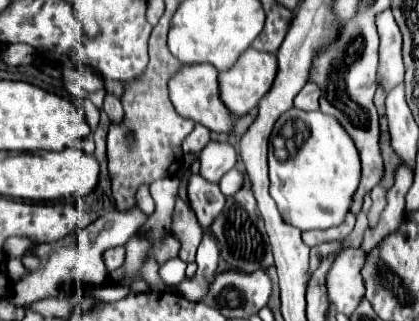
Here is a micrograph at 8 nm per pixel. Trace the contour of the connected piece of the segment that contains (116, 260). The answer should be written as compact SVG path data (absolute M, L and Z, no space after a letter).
M115 247L115 249L107 249L103 253L103 261L109 272L123 265L123 257L125 257L125 249L123 247Z

